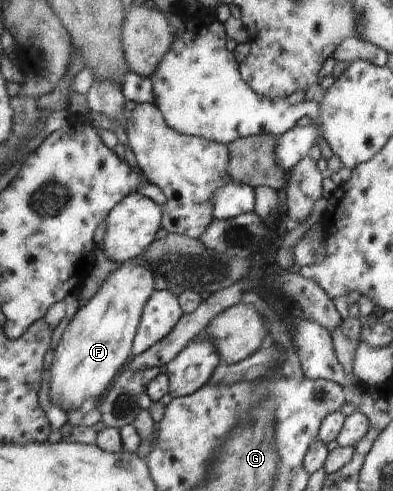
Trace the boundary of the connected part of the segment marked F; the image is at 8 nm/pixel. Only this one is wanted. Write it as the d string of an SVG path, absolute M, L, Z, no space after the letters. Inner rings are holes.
M139 255L116 268L100 289L72 314L71 322L62 334L51 368L49 396L57 407L79 408L87 398L99 401L115 379L115 374L129 360L134 336L155 281L146 260Z

